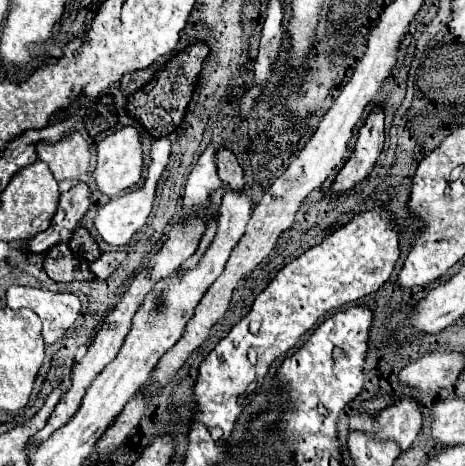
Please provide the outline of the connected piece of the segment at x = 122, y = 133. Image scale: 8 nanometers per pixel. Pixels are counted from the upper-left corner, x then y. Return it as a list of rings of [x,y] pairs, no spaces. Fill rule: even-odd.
[[[124,126],[98,142],[98,164],[94,168],[94,180],[104,194],[120,196],[124,190],[136,186],[142,178],[142,168],[144,168],[142,140],[140,132],[134,126]]]

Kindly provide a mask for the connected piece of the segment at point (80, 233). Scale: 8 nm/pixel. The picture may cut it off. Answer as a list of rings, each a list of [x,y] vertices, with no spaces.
[[[76,228],[68,246],[72,248],[72,252],[82,258],[82,260],[88,260],[88,262],[94,262],[98,260],[98,256],[102,254],[98,244],[94,242],[94,238],[90,236],[90,232],[86,228]]]

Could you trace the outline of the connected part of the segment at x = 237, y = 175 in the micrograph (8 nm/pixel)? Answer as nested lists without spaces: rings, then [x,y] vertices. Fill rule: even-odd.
[[[226,146],[218,148],[218,176],[228,188],[232,188],[236,192],[242,192],[246,188],[244,170],[236,162],[236,156]]]

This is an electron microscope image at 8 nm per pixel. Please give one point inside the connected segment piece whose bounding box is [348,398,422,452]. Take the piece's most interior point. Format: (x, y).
(400, 422)

